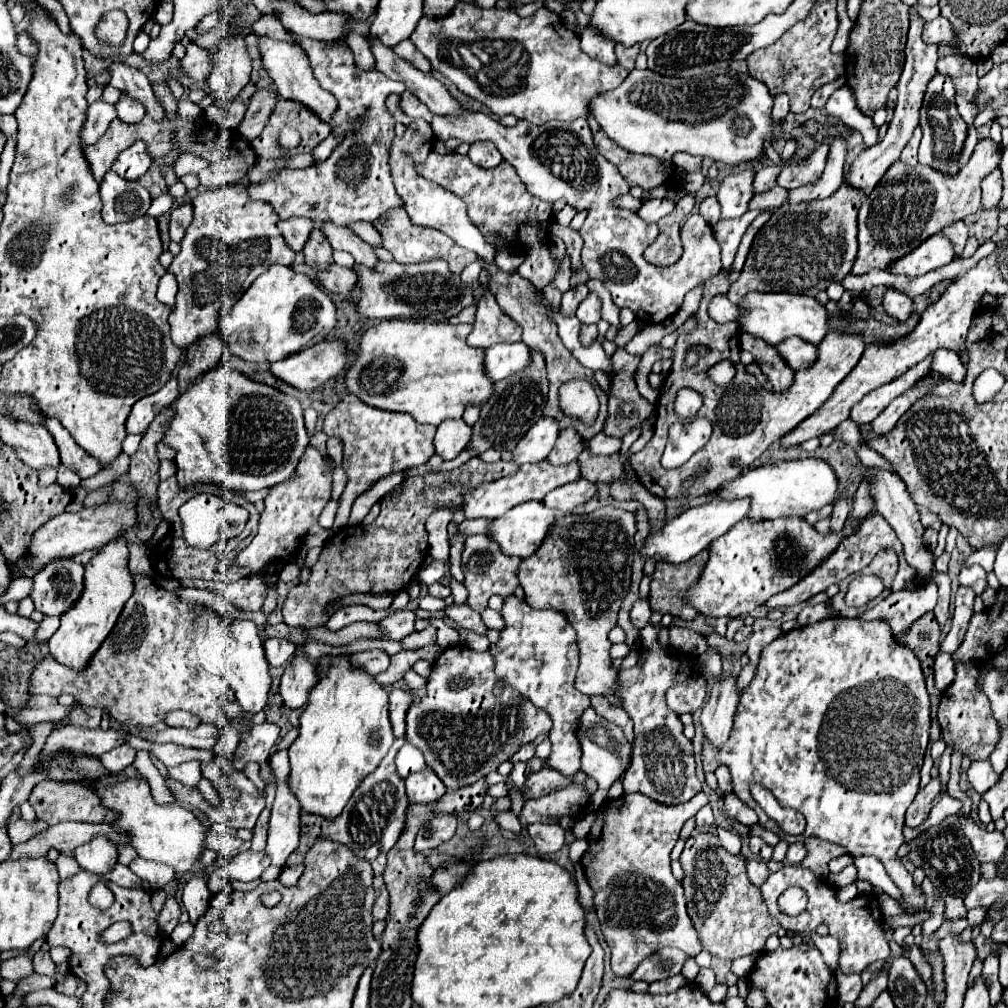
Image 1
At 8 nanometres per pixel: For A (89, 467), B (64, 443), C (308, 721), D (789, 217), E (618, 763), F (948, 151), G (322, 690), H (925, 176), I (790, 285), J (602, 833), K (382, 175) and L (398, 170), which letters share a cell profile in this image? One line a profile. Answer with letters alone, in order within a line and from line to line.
A B
C G
D I
E
F
H
J
K
L

